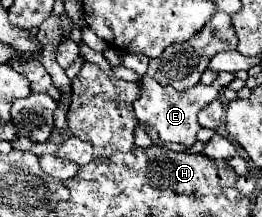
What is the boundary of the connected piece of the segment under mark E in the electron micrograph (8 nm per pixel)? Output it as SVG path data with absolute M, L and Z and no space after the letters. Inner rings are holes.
M219 73L219 77L211 83L211 85L203 85L197 83L195 87L187 89L185 93L175 91L173 87L163 87L159 83L155 83L155 79L147 79L147 75L143 75L143 81L139 83L141 87L141 97L135 101L135 115L141 117L141 123L155 127L161 135L163 141L167 143L179 143L185 145L187 149L195 145L195 133L201 129L201 125L197 123L197 113L207 107L213 99L217 99L217 95L221 93L221 89L229 87L233 81L233 73Z

